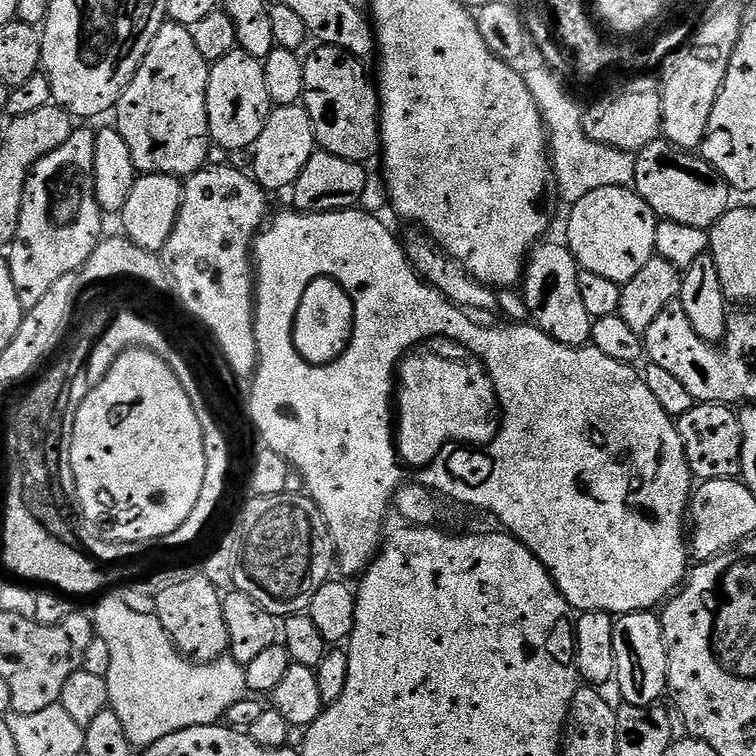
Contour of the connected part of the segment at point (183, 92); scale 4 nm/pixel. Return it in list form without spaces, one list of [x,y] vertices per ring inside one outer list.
[[[165,22],[146,58],[126,86],[114,109],[114,127],[130,146],[137,173],[153,176],[193,176],[209,163],[206,86],[209,61],[198,52],[191,27]]]

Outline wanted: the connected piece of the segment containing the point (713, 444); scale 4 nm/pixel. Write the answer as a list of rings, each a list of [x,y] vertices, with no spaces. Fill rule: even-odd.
[[[693,403],[692,409],[678,418],[680,437],[688,450],[688,465],[697,481],[734,480],[740,476],[740,455],[742,454],[742,428],[739,415],[726,404]]]

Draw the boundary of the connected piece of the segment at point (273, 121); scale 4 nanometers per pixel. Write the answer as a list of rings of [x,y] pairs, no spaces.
[[[303,103],[281,104],[273,107],[272,113],[266,118],[266,126],[262,126],[262,134],[258,134],[255,144],[250,149],[252,155],[251,175],[265,193],[280,192],[291,189],[296,183],[298,174],[310,162],[313,152],[317,151],[316,135],[306,114]]]

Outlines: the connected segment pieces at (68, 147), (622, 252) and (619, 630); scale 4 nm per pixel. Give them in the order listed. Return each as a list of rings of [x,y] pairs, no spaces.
[[[88,126],[80,127],[73,130],[58,150],[50,150],[50,154],[43,156],[24,183],[20,225],[6,259],[18,300],[25,310],[38,306],[54,282],[79,273],[102,239],[100,231],[105,217],[96,201],[94,186],[96,132]]]
[[[631,187],[594,190],[594,194],[586,194],[586,198],[571,205],[569,212],[566,247],[583,271],[602,274],[602,278],[623,286],[656,255],[654,234],[658,217]]]
[[[655,611],[628,612],[615,617],[614,634],[614,688],[620,691],[621,701],[630,706],[653,707],[668,687],[668,646],[664,642],[664,627]]]

